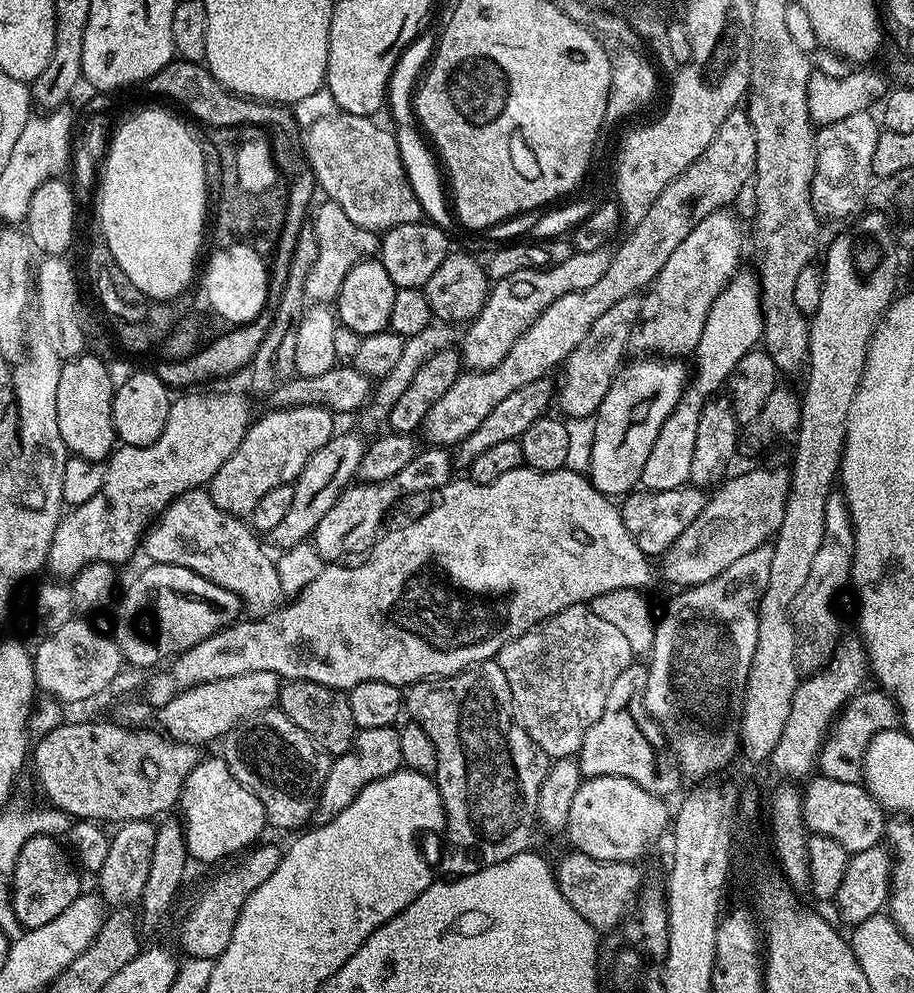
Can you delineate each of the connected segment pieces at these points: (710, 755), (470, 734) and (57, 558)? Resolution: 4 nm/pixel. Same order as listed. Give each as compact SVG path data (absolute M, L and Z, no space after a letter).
M768 546L742 554L742 558L738 558L734 566L726 566L718 578L677 591L677 596L665 606L664 617L655 621L642 708L664 727L681 770L695 782L726 767L741 751L740 715L744 709L746 678L750 678L750 662L754 662L754 646L758 646L758 606L766 582L770 582L771 557L772 550Z
M495 659L484 661L479 666L464 669L462 672L455 672L453 676L438 676L435 680L420 680L417 684L411 685L406 692L406 712L411 723L422 726L426 734L430 734L430 742L434 742L434 750L438 754L438 766L434 773L434 779L444 807L444 853L440 856L440 868L443 875L448 878L457 876L469 876L478 870L486 870L486 866L494 866L506 862L506 858L514 858L514 854L522 854L533 847L532 839L538 832L537 812L540 807L540 791L542 790L542 778L546 778L550 758L541 748L537 748L530 734L524 729L516 715L516 703L512 701L510 694L510 682L506 682L506 674L502 674L502 666L496 663Z
M192 390L171 401L166 414L166 426L158 442L149 448L129 448L120 446L113 451L106 461L104 485L90 502L75 505L69 514L61 515L60 523L54 530L54 538L48 551L47 571L52 571L56 578L71 578L78 575L84 567L94 562L106 562L121 566L131 558L142 544L142 537L148 531L153 520L170 506L184 492L203 489L222 470L222 462L238 450L242 438L248 432L248 426L254 419L252 408L236 392L198 392Z

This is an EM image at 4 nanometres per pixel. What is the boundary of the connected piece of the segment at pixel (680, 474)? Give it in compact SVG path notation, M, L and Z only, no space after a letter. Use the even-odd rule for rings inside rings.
M742 270L728 281L714 300L707 315L698 346L694 353L694 378L687 383L678 406L674 408L658 432L657 441L646 458L640 479L641 487L649 492L661 492L685 487L690 482L694 460L695 435L705 402L725 387L734 366L746 353L753 351L763 337L763 316L760 308L760 281L751 271ZM749 272L749 273L748 273Z

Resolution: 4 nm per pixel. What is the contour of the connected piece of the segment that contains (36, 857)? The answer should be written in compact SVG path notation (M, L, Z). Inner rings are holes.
M35 836L24 843L18 854L16 869L10 877L10 887L14 914L25 929L46 926L46 922L54 922L54 918L58 918L58 914L62 914L62 910L66 910L66 906L70 906L70 902L74 902L74 898L82 894L79 876L81 873L73 857L66 848L64 853L60 843L55 836Z

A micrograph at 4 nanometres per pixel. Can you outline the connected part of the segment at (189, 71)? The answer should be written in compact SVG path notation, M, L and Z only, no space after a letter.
M173 59L171 64L162 66L158 74L154 74L146 82L156 96L169 96L176 104L181 104L190 115L204 124L209 124L212 130L217 128L239 128L251 126L255 120L282 120L282 110L270 110L270 102L259 102L246 96L242 96L242 102L236 102L235 98L222 94L223 84L213 78L204 64L195 64L189 60Z

